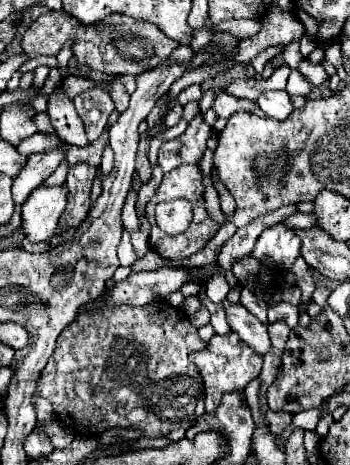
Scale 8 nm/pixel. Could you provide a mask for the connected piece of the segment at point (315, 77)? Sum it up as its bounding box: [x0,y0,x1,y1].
[299,59,327,85]

